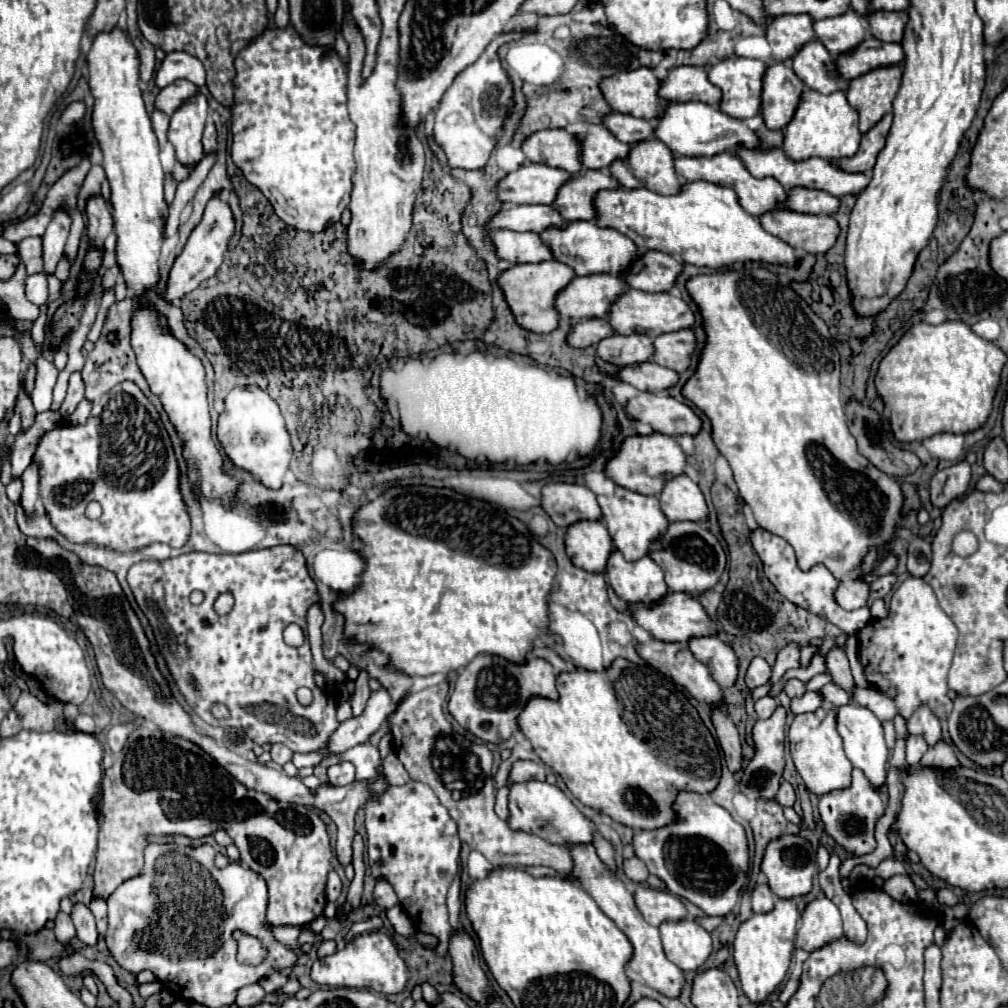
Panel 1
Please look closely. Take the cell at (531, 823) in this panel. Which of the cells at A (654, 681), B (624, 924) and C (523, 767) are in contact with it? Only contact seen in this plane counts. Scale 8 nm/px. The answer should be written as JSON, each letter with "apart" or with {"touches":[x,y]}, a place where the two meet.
{"A":{"touches":[569,794]},"B":{"touches":[580,844]},"C":{"touches":[526,781]}}

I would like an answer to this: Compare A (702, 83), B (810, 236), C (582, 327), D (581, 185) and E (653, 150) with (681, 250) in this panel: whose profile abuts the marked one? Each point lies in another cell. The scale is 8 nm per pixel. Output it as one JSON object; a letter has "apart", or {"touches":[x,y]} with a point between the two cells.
{"A":"apart","B":{"touches":[774,235]},"C":"apart","D":{"touches":[596,195]},"E":{"touches":[653,190]}}

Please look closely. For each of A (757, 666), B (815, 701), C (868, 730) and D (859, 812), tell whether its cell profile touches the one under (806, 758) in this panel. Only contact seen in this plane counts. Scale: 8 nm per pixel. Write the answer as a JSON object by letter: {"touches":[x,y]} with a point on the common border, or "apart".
{"A":"apart","B":{"touches":[811,711]},"C":{"touches":[842,740]},"D":{"touches":[840,789]}}

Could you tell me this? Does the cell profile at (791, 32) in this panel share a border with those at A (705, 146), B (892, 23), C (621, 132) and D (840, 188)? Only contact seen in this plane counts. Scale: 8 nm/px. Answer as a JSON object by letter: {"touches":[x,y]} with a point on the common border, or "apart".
{"A":"apart","B":"apart","C":"apart","D":"apart"}

